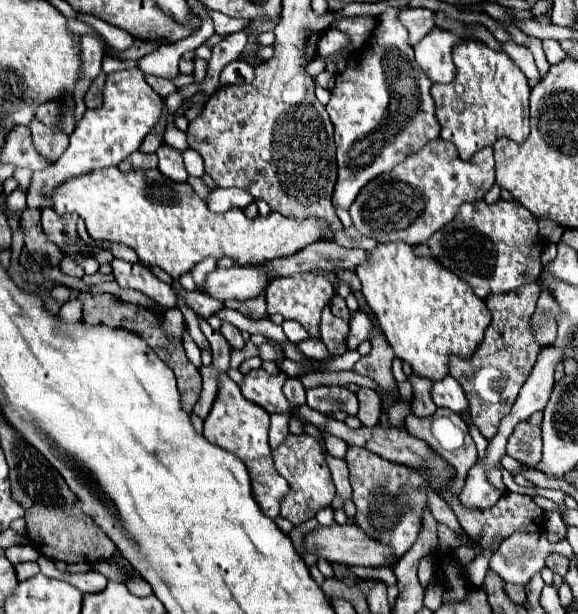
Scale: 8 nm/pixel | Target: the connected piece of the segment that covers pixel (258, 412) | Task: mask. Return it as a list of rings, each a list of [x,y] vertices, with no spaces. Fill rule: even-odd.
[[[219,375],[217,399],[213,403],[211,413],[205,419],[205,433],[203,435],[205,435],[205,439],[209,439],[209,443],[219,445],[221,449],[235,453],[245,463],[249,477],[251,477],[251,491],[253,491],[257,505],[261,507],[261,511],[267,517],[275,519],[279,515],[279,501],[289,491],[289,485],[273,467],[273,457],[271,457],[267,433],[269,433],[269,413],[263,411],[259,405],[247,401],[241,395],[239,385],[229,375]]]

